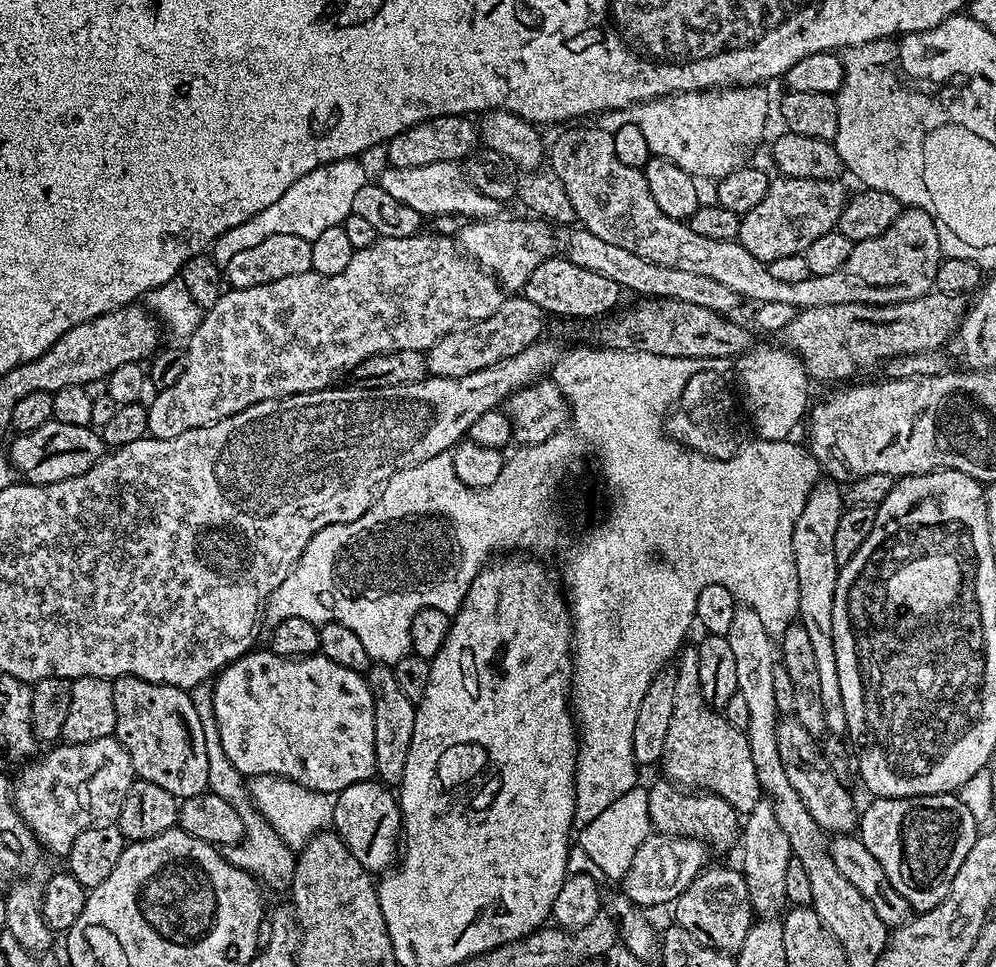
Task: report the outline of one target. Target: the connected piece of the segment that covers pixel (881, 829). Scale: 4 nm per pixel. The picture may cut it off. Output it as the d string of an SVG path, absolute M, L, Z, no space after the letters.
M956 794L910 798L878 796L869 801L860 812L861 842L878 858L878 866L882 866L886 878L890 878L890 886L906 898L908 905L917 913L928 912L950 894L950 882L954 882L954 874L958 874L962 862L966 862L970 846L974 846L978 835L974 815Z

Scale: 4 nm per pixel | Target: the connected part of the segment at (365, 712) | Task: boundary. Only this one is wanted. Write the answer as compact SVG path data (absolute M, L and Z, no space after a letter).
M253 650L245 656L239 656L231 661L228 667L223 669L215 677L212 689L212 716L216 720L216 729L222 750L226 758L235 766L240 775L245 778L253 776L285 776L288 780L298 782L310 790L318 790L335 794L346 790L346 786L354 786L354 782L371 780L376 776L376 763L374 762L374 702L372 701L372 689L368 687L368 681L361 673L354 670L346 670L346 666L338 666L338 662L330 662L322 655L302 656L295 660L285 656L276 656L271 650Z

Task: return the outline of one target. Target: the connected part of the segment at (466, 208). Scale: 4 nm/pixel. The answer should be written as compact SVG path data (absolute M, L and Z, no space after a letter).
M430 162L430 166L406 166L405 168L384 166L378 177L378 183L382 190L386 190L386 194L391 194L393 198L398 198L398 202L418 210L422 218L459 216L475 222L495 220L501 215L501 201L476 187L468 179L465 169L456 162Z

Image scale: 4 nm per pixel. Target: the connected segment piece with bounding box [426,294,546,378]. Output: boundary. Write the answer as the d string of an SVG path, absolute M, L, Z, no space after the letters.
M522 294L509 295L504 305L490 318L471 321L438 338L438 342L434 342L426 353L428 376L462 378L466 374L486 370L486 366L494 366L506 358L514 358L514 354L522 354L526 346L537 343L543 337L540 335L544 332L544 320L546 313L534 306L534 302Z

